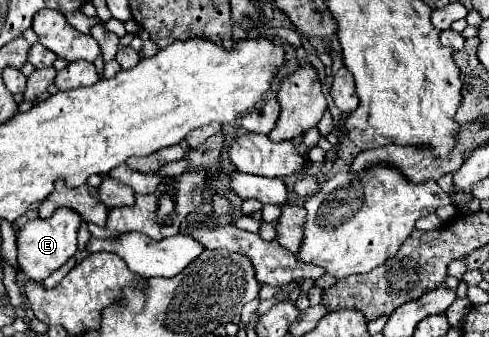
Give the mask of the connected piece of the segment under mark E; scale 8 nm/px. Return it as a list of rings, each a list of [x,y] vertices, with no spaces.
[[[59,208],[51,218],[29,220],[17,234],[17,262],[21,270],[37,282],[43,282],[55,270],[59,270],[69,258],[77,254],[77,232],[81,226],[81,216],[71,208]]]

